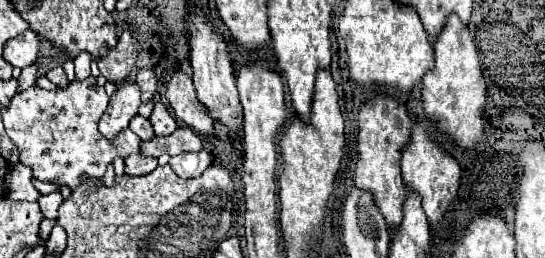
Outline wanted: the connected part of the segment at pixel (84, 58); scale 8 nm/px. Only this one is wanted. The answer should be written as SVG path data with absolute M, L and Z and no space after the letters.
M80 52L76 58L74 58L74 66L76 66L76 78L78 80L84 80L90 76L90 62L92 62L92 56L88 52Z

